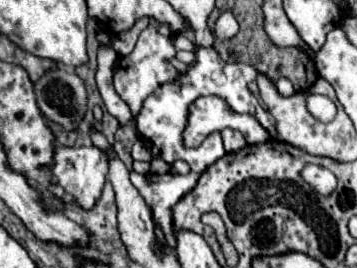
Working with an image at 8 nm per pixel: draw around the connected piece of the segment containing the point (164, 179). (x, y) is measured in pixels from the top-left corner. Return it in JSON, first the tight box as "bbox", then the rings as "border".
{"bbox":[131,172,199,248],"border":[[[131,172],[131,182],[139,190],[139,194],[145,198],[145,202],[153,208],[155,222],[163,228],[167,244],[175,248],[175,238],[173,238],[173,228],[171,228],[171,210],[173,206],[197,184],[199,174],[189,172],[185,176],[175,176],[175,174],[137,174]]]}

